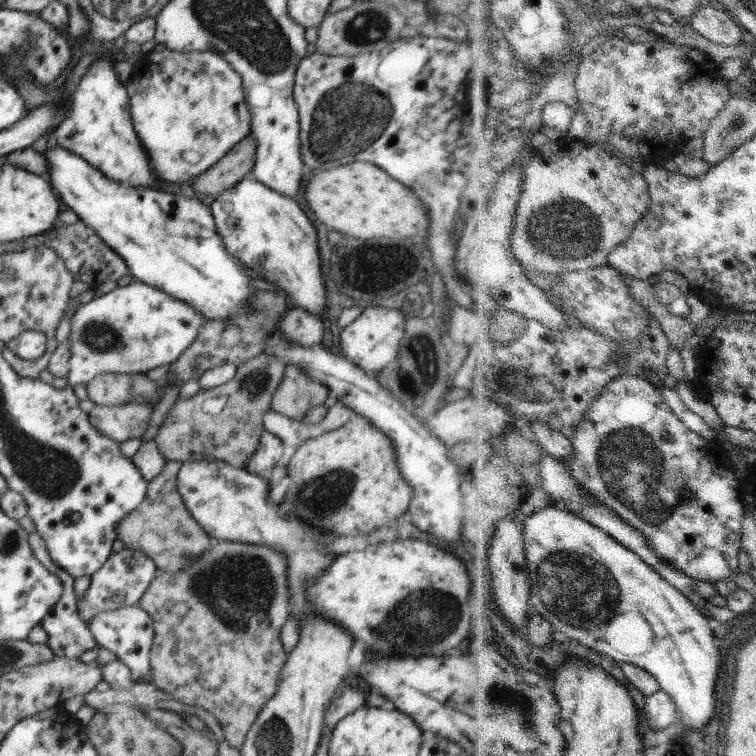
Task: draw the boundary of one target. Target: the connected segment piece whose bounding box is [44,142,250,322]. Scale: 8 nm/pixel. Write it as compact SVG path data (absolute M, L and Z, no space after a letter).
M56 142L44 152L54 192L72 208L80 220L116 254L120 254L134 278L182 298L213 321L231 318L244 310L250 300L250 278L238 262L224 250L216 234L208 205L194 198L168 194L162 190L134 190L110 182L80 156L62 150Z

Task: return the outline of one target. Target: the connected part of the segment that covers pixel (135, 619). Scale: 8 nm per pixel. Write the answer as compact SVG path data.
M122 607L116 610L99 612L89 627L98 647L113 652L118 659L130 668L134 682L151 682L149 652L153 643L153 622L151 616L142 609Z

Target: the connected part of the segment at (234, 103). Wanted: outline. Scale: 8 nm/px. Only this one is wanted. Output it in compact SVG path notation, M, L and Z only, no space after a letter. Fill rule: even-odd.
M163 47L155 48L148 54L144 54L138 61L138 64L132 68L130 80L126 83L129 94L129 109L133 120L133 127L142 142L142 146L146 148L146 152L150 154L150 160L154 164L154 172L172 184L180 184L181 182L194 182L195 179L205 173L212 165L215 165L221 158L230 152L243 138L251 133L251 112L245 99L243 80L240 74L236 72L229 62L226 62L222 55L218 56L214 51L192 51L178 52Z

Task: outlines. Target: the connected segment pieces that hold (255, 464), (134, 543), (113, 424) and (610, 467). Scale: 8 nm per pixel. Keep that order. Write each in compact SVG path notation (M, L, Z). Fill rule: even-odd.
M264 431L259 436L257 447L249 456L245 468L252 474L262 474L264 470L274 468L284 452L283 442L270 431Z
M168 460L162 474L148 483L142 504L117 526L117 538L124 542L126 548L146 553L158 571L182 570L210 546L208 534L204 534L204 530L198 526L176 490L177 474L182 465L180 461Z
M144 401L96 405L89 412L89 419L99 431L121 444L130 438L142 439L153 410L154 406Z
M645 375L621 376L614 381L604 393L601 394L593 405L586 411L581 423L574 428L572 436L575 453L573 457L560 457L559 459L569 468L570 474L578 480L581 488L591 494L600 503L608 505L615 510L626 522L641 530L648 539L650 548L666 563L684 574L717 584L719 580L736 575L740 568L740 551L744 549L743 537L745 536L745 516L747 513L744 500L744 482L738 479L732 460L727 458L725 446L717 439L706 439L698 432L690 430L686 422L682 422L676 412L668 406L657 386L650 384Z

